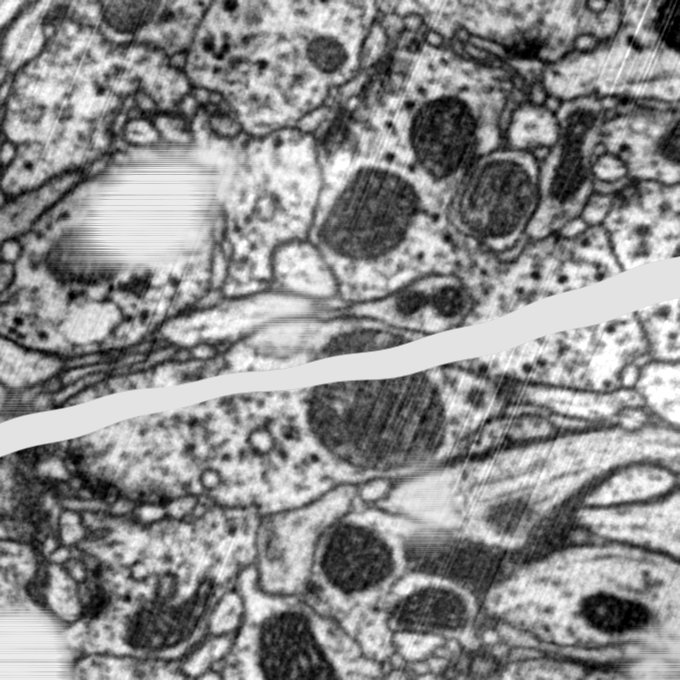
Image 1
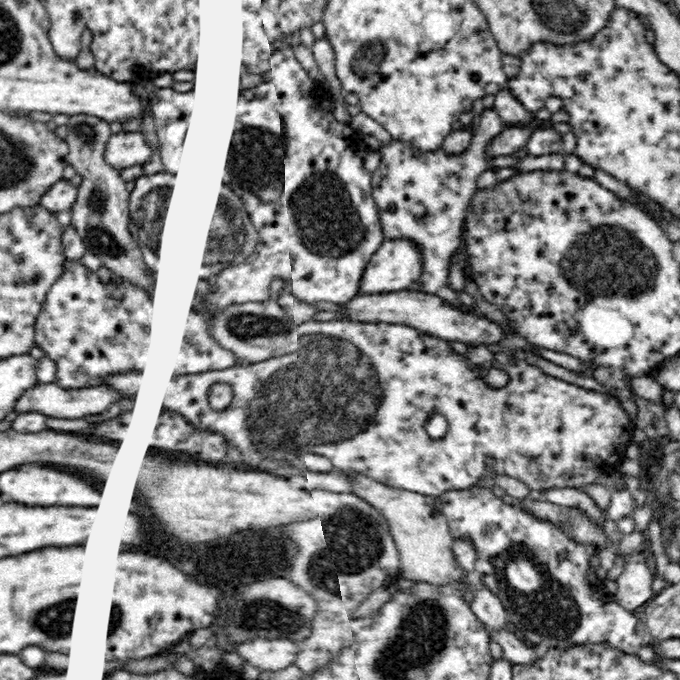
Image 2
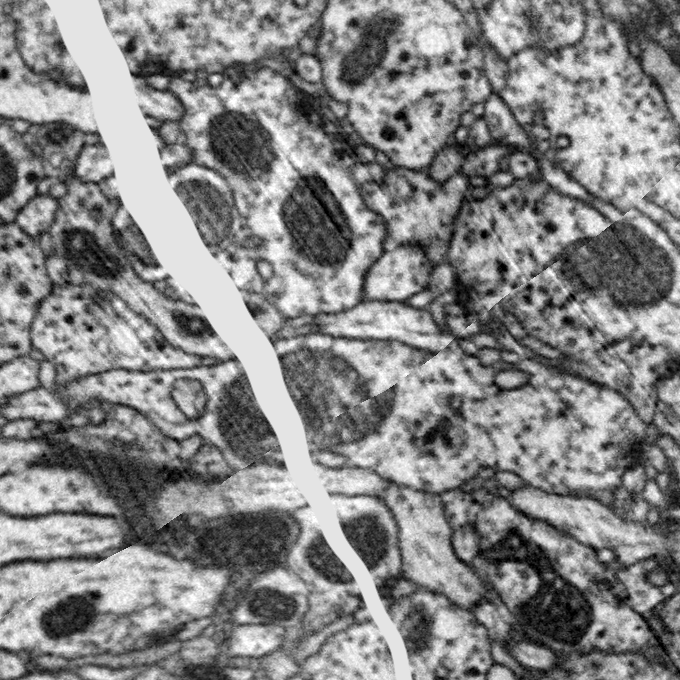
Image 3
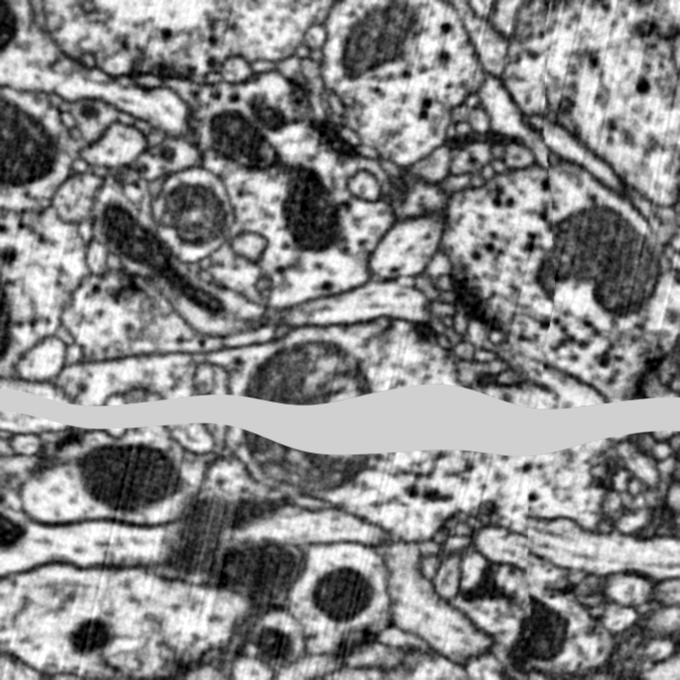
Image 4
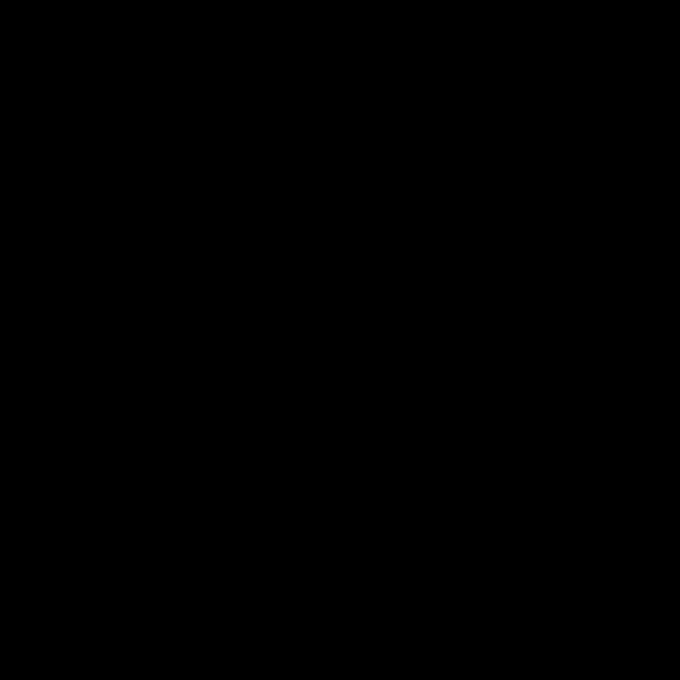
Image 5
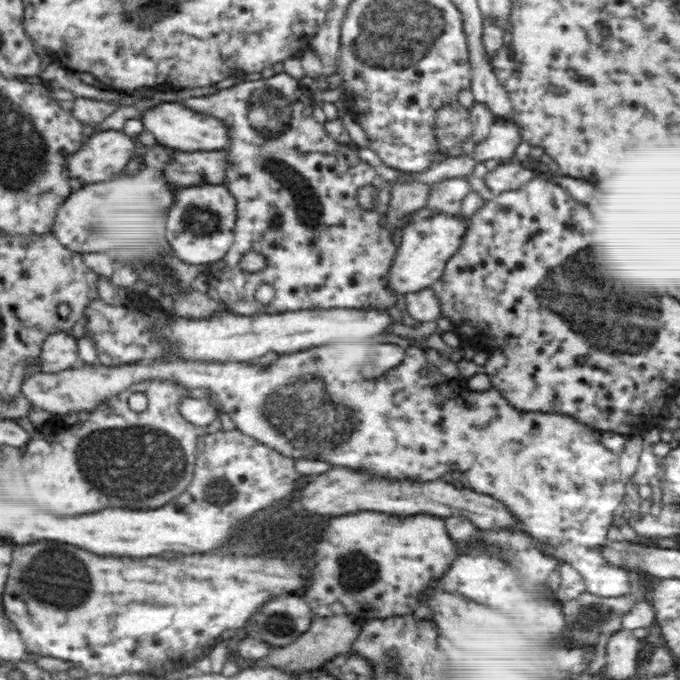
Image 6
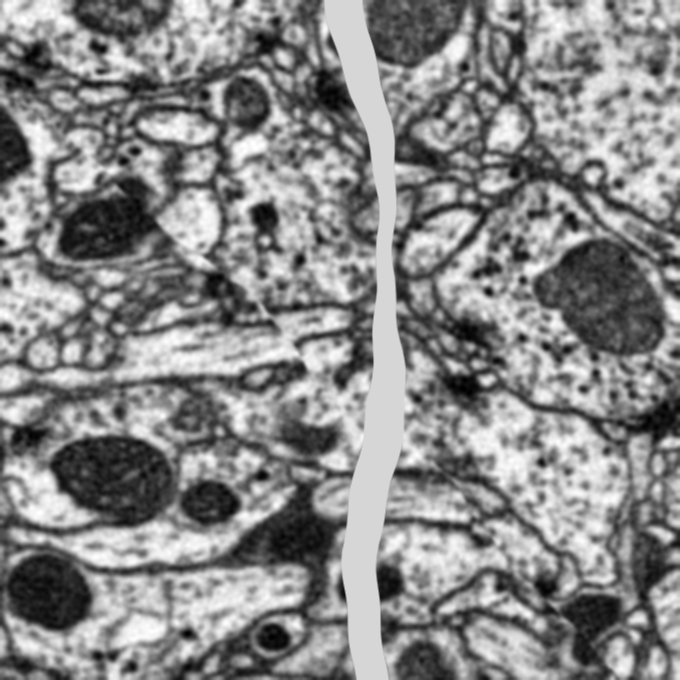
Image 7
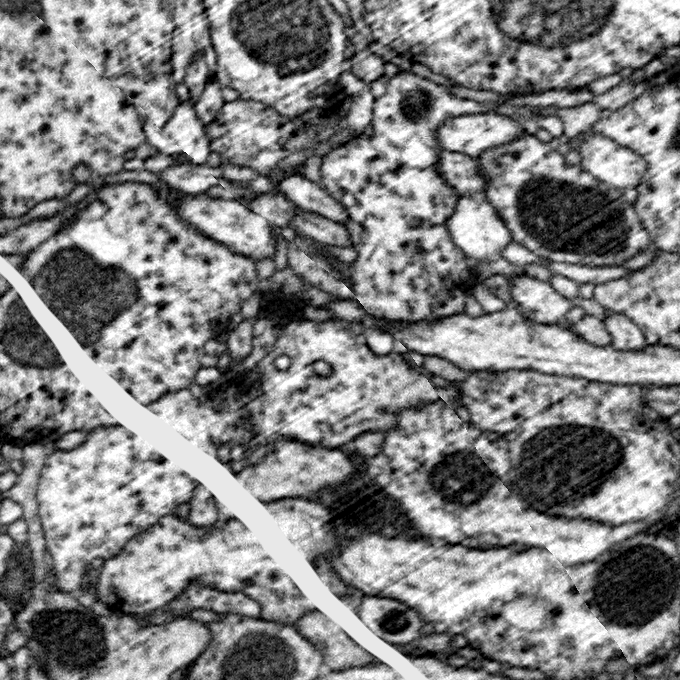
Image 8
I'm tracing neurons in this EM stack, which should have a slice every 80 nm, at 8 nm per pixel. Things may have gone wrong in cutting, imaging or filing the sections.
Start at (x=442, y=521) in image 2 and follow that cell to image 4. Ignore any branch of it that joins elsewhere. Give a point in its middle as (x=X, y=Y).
(x=416, y=607)

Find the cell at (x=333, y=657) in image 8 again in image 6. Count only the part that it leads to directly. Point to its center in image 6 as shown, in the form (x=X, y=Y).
(x=329, y=637)

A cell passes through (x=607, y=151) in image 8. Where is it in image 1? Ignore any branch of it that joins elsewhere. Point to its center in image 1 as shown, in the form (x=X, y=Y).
(x=532, y=125)

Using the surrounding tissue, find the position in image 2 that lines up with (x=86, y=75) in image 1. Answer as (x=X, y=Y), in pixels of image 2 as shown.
(x=609, y=80)

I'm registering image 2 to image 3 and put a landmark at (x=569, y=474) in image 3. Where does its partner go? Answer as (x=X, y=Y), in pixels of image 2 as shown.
(x=559, y=480)

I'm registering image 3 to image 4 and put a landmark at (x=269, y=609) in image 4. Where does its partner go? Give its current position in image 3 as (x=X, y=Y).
(x=272, y=577)

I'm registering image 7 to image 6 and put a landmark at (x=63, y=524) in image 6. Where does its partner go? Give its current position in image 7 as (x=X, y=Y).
(x=47, y=533)

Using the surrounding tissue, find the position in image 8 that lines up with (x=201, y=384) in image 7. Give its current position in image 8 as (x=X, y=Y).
(x=489, y=369)

